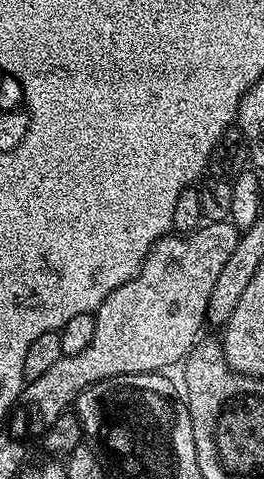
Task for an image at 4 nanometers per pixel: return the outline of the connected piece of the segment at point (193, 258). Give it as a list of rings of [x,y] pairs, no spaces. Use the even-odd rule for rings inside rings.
[[[210,221],[191,233],[170,234],[157,240],[144,262],[136,269],[137,274],[113,290],[97,308],[94,313],[94,337],[86,350],[77,356],[61,356],[42,377],[24,385],[21,396],[28,416],[28,435],[42,437],[57,416],[76,403],[78,394],[95,382],[131,373],[161,372],[165,366],[180,363],[200,337],[199,330],[206,321],[206,308],[210,304],[215,281],[238,245],[240,233],[232,221]]]

